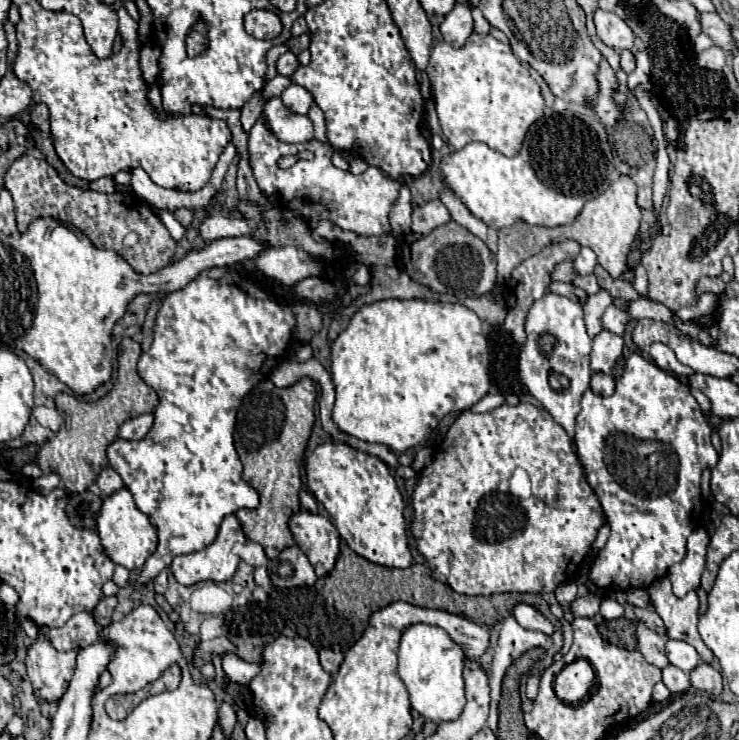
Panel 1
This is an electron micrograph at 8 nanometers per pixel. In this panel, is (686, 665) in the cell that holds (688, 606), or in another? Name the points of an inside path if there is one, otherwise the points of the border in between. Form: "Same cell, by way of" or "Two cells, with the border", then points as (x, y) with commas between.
Two cells, with the border (666, 639), (673, 638), (688, 642), (688, 644), (691, 644), (696, 649), (701, 661)

